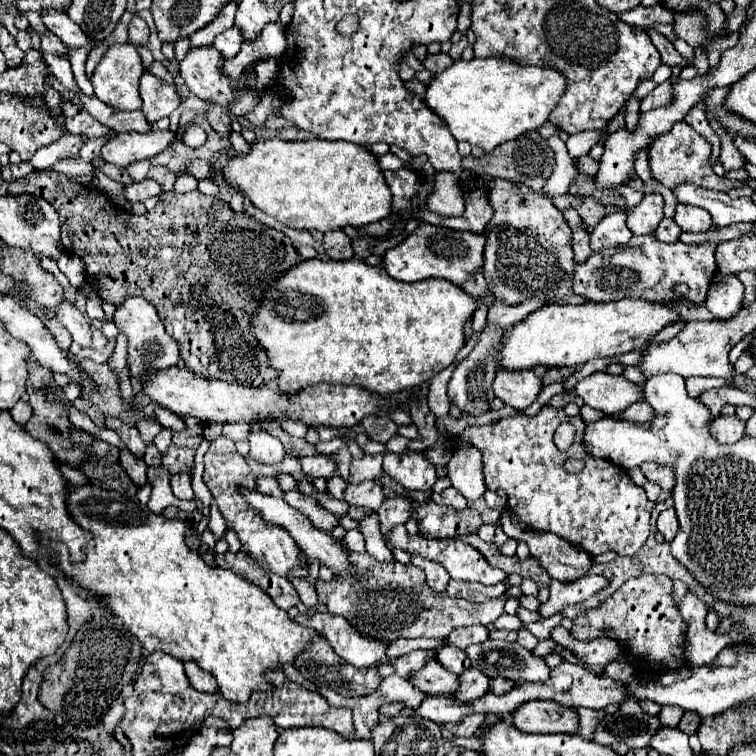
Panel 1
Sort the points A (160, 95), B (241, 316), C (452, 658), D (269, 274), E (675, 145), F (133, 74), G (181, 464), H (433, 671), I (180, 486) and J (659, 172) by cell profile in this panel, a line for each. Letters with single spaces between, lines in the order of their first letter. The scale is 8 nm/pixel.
A
B D
C
E J
F
G
H
I

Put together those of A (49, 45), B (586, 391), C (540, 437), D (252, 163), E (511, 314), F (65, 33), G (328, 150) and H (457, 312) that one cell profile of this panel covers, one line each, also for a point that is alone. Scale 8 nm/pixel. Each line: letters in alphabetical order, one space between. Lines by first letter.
A
B
C
D G
E
F
H

